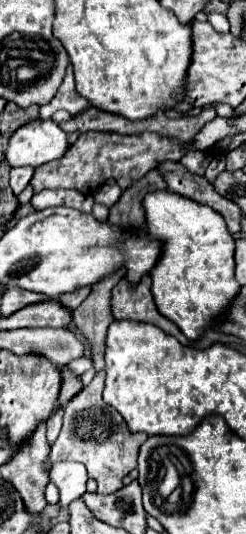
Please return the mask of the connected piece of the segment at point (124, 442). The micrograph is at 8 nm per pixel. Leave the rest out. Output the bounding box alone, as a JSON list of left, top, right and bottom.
[51,370,147,494]

